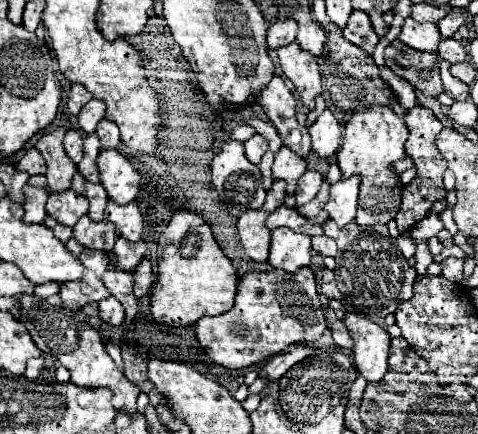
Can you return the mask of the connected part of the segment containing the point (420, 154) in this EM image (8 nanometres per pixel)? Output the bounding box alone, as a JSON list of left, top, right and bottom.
[396,106,448,232]

